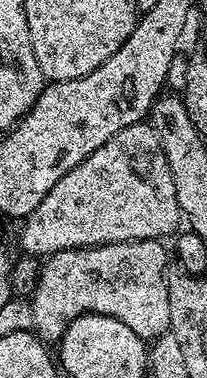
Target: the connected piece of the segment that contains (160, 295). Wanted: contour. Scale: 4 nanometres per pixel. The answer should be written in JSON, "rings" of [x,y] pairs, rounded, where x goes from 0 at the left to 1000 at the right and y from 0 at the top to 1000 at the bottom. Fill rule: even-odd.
{"rings":[[[773,635],[749,638],[580,638],[575,643],[536,643],[531,648],[473,648],[444,659],[329,659],[324,664],[285,664],[256,672],[203,698],[198,725],[188,728],[188,749],[169,759],[150,804],[164,823],[164,854],[155,868],[184,892],[222,907],[290,905],[295,892],[333,870],[333,857],[406,836],[411,828],[493,828],[507,839],[551,839],[594,854],[614,854],[614,865],[633,865],[633,876],[652,876],[652,886],[671,886],[691,897],[754,897],[821,878],[816,857],[826,854],[826,802],[816,799],[816,749],[807,741],[807,720],[797,709],[826,696],[826,680],[797,672],[797,659]]]}

